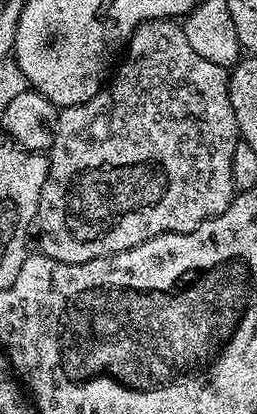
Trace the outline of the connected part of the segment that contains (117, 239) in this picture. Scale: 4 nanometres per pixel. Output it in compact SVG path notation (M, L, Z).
M149 19L147 23L141 23L132 33L121 59L112 78L101 91L80 105L61 108L58 113L54 143L48 152L50 161L48 177L44 181L44 189L40 189L38 212L32 227L35 232L38 230L37 250L61 263L92 261L105 255L127 251L136 245L147 243L157 235L195 231L204 221L214 219L220 213L224 213L224 209L228 209L228 205L236 194L232 181L232 153L236 153L240 136L236 113L232 109L230 100L230 76L227 68L212 65L212 61L204 61L200 53L195 53L191 43L188 42L188 37L184 37L182 23L172 19Z

